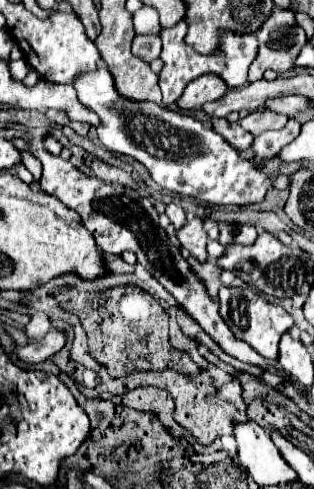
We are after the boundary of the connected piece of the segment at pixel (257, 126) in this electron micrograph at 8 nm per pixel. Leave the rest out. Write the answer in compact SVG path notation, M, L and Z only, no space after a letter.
M260 108L258 112L252 112L248 114L246 118L240 120L240 124L250 130L254 136L266 132L266 130L280 130L282 126L286 126L288 118L286 116L280 116L280 114L274 114L274 112L266 112L266 108Z

